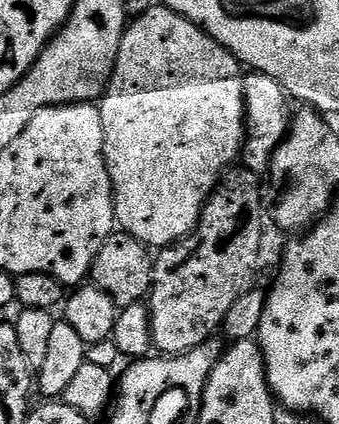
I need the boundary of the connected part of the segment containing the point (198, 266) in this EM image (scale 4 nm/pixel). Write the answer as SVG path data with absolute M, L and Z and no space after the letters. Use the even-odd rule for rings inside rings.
M244 165L234 166L221 176L221 182L217 184L217 188L213 190L205 202L205 208L201 211L201 219L197 223L197 228L185 239L180 239L162 250L153 261L153 287L149 290L147 296L147 306L149 316L151 317L151 329L153 330L153 346L160 354L163 355L182 355L191 349L195 349L199 345L210 342L214 338L213 335L224 324L227 313L231 313L231 305L235 305L235 301L239 301L239 297L243 297L243 293L254 290L258 286L257 275L259 268L259 241L262 228L266 226L267 219L261 216L261 182L262 180L253 171L249 171Z

